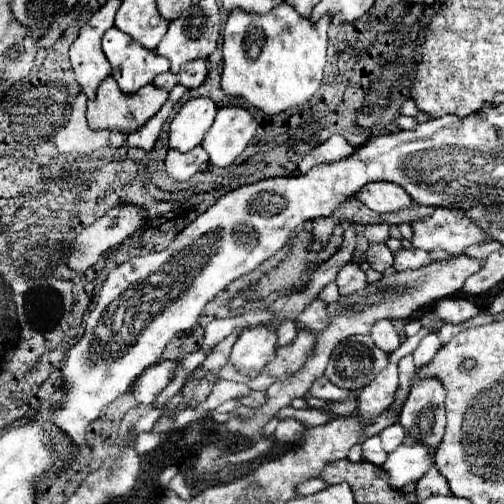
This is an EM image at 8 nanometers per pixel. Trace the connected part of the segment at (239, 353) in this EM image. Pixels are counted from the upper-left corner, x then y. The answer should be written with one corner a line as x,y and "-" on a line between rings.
258,325
254,329
246,329
234,343
230,359
234,361
234,365
238,365
238,369
242,369
242,373
256,377
258,369
262,369
262,365
276,357
276,341
278,335
270,327

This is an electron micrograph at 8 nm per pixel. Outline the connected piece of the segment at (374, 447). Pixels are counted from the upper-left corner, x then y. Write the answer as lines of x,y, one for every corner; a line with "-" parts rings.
370,437
362,443
362,459
370,461
374,465
382,465
382,461
386,461
386,451
380,445
380,437

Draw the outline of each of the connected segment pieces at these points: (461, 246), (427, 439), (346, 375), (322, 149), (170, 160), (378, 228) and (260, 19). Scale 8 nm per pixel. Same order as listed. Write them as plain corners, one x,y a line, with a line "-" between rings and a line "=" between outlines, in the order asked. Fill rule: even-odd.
436,209
430,217
418,219
412,223
412,239
410,243
418,249
446,249
452,257
462,255
462,251
470,245
480,245
490,241
482,229
474,229
466,217
462,217
454,209
=
422,379
416,381
408,401
400,411
398,423
404,427
404,445
428,445
434,453
444,437
446,411
444,411
444,389
440,381
=
354,335
342,341
326,367
326,377
344,389
366,387
388,365
388,355
374,345
370,335
=
332,135
328,137
324,143
320,143
318,147
310,149
298,163
298,171
306,173
310,171
314,165
322,163
322,161
338,161
342,157
350,157
350,153
354,153
354,147
350,147
346,143
344,137
340,135
=
202,145
194,147
188,153
180,153
176,149
168,149
168,157
166,157
166,171
180,181
190,179
194,173
202,171
208,163
208,155
204,151
=
386,223
378,225
366,225
364,227
364,237
368,243
386,243
390,237
390,227
=
282,1
266,15
246,13
244,9
234,9
228,15
224,27
224,71
222,71
222,89
228,97
244,97
256,109
266,115
278,115
294,105
306,103
322,83
324,63
326,63
326,41
328,41
328,23
324,15
320,21
300,17
292,5

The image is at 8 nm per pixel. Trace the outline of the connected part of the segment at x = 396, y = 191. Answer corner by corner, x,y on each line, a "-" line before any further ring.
370,183
364,185
362,189
358,189
354,193
354,197
358,201
362,201
368,209
376,211
376,213
390,213
390,211
398,211
404,207
410,207
414,201
410,199
410,195
394,183

